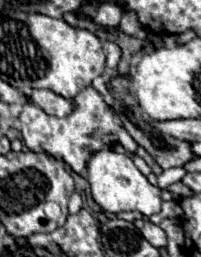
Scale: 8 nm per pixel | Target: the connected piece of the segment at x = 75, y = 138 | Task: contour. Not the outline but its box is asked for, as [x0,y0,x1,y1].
[20,88,138,174]

